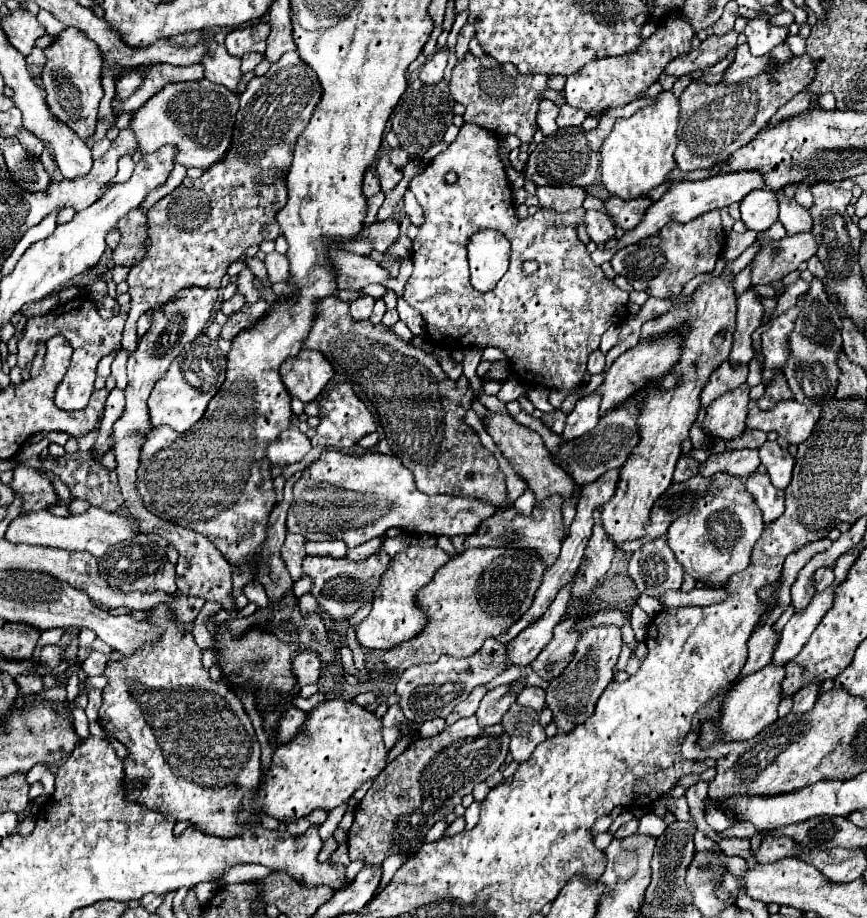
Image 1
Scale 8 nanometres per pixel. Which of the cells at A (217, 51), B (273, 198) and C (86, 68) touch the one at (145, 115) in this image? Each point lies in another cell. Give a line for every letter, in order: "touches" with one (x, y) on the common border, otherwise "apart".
A: touches (221, 85)
B: touches (230, 135)
C: apart

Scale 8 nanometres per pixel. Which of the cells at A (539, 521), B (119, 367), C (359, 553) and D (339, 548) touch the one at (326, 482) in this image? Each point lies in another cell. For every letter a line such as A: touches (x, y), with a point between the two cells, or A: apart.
A: touches (481, 522)
B: apart
C: touches (365, 541)
D: touches (330, 540)

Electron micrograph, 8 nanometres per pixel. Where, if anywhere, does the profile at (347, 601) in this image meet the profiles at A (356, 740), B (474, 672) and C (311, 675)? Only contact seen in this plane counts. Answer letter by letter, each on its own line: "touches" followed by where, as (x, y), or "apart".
A: apart
B: apart
C: apart

